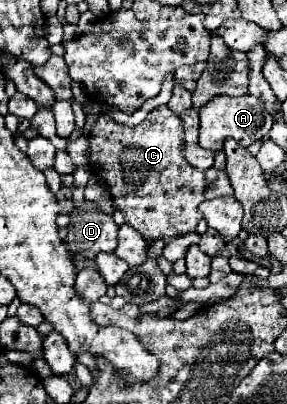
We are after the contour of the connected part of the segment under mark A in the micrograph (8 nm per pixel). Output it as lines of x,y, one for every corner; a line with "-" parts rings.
219,95
211,99
205,107
199,109
199,145
203,149
209,149
213,153
223,151
223,143
227,139
235,139
241,147
249,147
255,141
263,141
269,137
271,131
271,115
265,113
265,105
259,97
253,95
243,95
243,97
227,97

